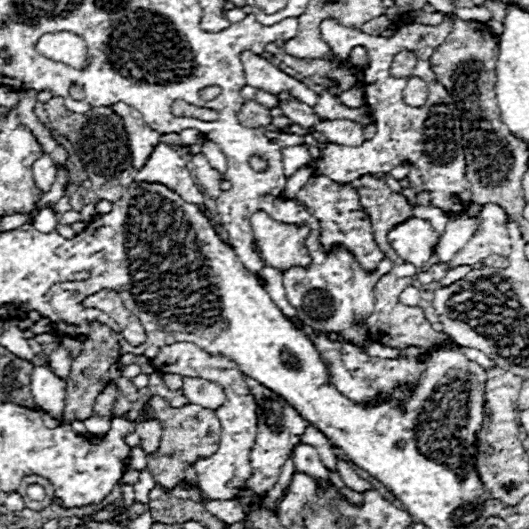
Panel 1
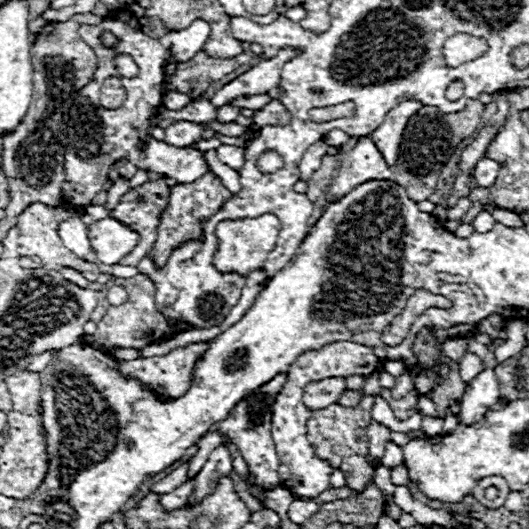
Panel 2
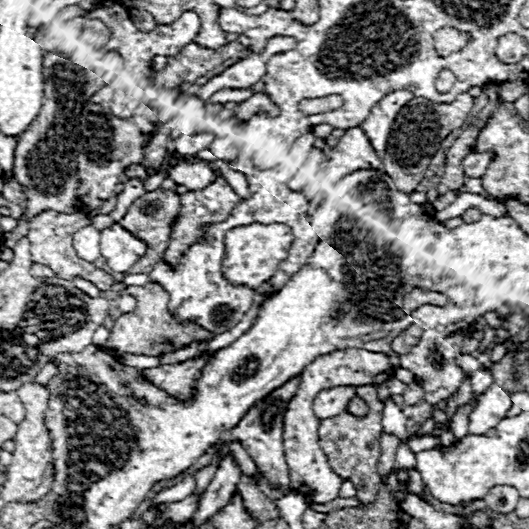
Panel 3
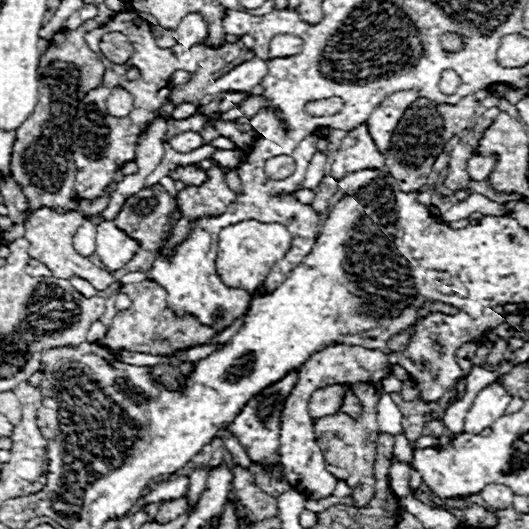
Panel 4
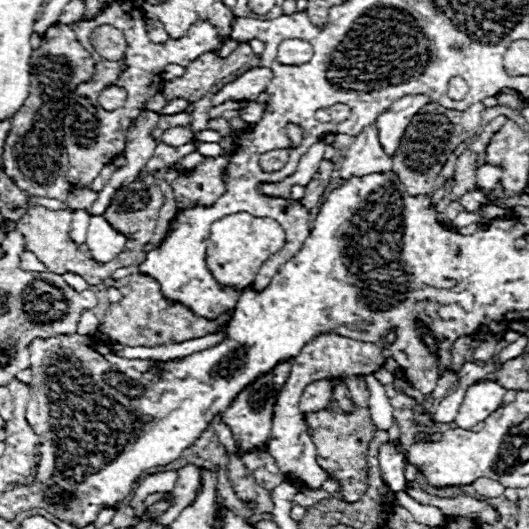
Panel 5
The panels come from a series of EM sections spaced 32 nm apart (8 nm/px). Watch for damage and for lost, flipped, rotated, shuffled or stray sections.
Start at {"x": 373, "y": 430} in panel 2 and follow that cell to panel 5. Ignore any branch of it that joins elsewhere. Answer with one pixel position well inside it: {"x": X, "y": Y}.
{"x": 368, "y": 515}

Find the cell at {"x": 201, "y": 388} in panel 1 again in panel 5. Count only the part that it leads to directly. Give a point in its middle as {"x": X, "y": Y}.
{"x": 317, "y": 396}

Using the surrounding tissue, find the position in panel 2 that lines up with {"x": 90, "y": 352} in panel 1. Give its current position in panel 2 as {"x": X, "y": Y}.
{"x": 438, "y": 352}

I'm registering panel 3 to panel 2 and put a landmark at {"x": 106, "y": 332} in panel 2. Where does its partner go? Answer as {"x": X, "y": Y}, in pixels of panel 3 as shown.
{"x": 117, "y": 340}

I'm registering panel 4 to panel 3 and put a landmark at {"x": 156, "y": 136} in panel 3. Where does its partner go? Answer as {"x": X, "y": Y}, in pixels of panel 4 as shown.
{"x": 152, "y": 134}

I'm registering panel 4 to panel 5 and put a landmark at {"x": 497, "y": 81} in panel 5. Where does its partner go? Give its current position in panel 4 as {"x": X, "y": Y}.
{"x": 489, "y": 75}

